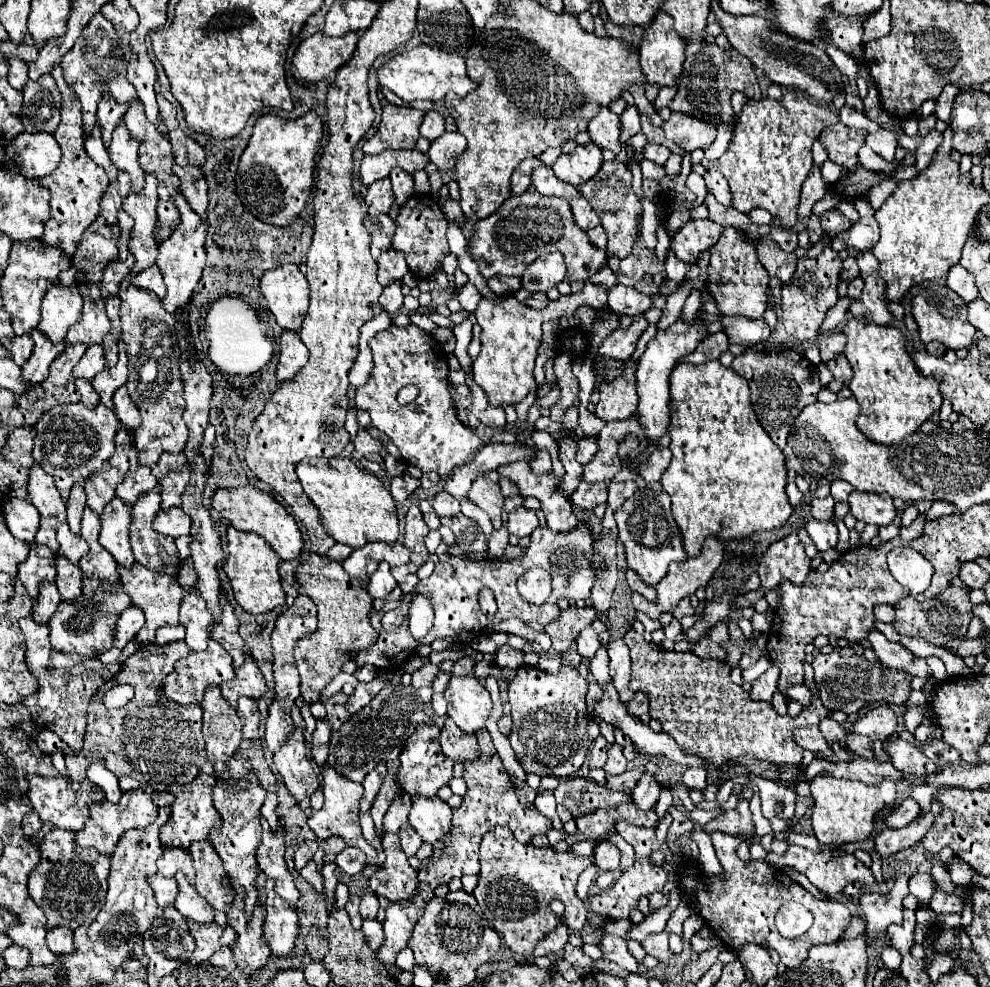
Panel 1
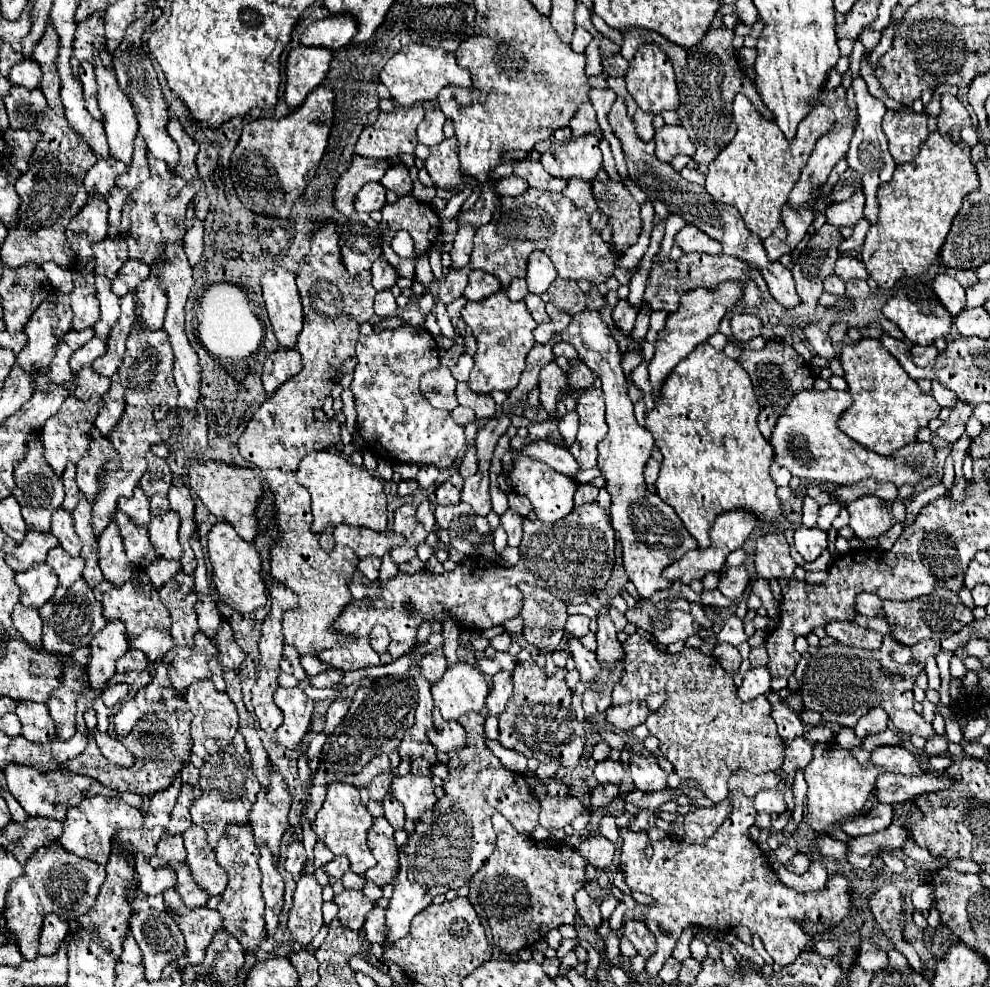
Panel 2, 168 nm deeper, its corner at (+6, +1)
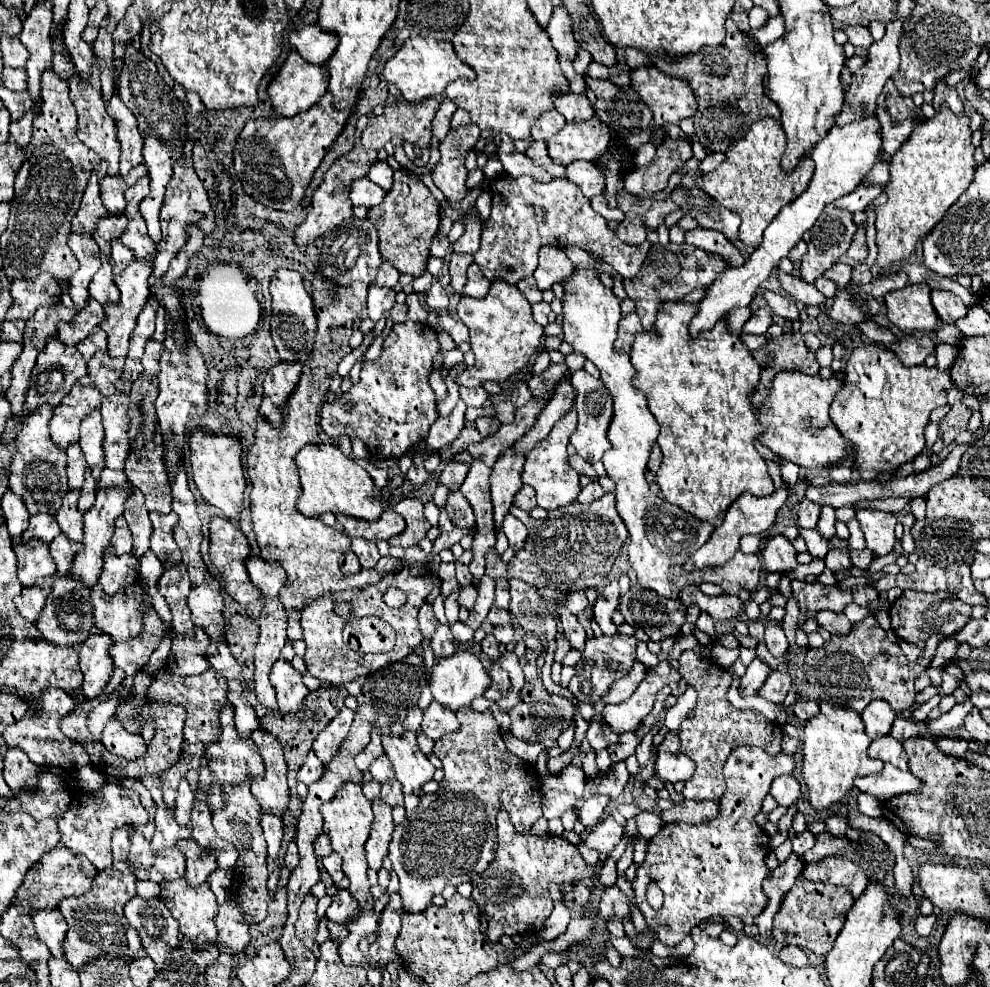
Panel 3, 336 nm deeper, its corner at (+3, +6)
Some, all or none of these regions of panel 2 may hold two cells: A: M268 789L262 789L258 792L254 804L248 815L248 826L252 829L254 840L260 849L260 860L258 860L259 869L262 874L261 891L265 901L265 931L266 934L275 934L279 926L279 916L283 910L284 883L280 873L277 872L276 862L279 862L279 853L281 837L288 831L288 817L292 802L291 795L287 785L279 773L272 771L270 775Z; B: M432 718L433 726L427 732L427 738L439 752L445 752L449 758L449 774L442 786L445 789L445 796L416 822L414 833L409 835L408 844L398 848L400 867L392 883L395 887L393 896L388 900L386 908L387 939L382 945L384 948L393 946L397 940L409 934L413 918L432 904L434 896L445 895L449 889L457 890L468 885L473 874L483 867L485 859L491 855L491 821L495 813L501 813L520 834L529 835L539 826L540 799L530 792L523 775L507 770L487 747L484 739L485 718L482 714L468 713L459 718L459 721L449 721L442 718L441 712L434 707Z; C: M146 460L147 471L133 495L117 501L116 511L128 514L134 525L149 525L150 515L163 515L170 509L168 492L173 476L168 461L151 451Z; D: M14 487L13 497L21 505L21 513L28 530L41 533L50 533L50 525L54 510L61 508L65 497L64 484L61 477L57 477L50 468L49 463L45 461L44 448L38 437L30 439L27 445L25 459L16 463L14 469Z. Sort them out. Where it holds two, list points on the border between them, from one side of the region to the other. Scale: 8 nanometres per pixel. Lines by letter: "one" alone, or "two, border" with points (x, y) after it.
A: two, border (259, 848), (265, 845), (271, 851), (274, 863)
B: two, border (459, 721), (458, 723), (465, 733), (465, 744), (460, 749), (452, 750), (447, 754)
C: two, border (138, 484), (148, 497), (150, 514)
D: one

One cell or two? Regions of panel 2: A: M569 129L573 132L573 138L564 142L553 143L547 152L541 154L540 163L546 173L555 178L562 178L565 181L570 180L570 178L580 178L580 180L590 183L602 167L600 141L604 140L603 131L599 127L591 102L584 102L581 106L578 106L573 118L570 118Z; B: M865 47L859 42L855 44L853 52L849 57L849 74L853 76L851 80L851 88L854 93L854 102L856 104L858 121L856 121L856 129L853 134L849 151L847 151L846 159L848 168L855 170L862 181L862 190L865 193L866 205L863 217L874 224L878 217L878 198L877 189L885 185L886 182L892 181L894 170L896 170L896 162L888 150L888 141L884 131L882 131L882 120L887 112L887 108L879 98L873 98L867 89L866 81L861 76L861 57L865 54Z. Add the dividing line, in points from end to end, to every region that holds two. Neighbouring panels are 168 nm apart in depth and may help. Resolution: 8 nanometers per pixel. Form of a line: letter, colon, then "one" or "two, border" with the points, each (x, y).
A: two, border (573, 135), (579, 136), (591, 133), (599, 141)
B: one

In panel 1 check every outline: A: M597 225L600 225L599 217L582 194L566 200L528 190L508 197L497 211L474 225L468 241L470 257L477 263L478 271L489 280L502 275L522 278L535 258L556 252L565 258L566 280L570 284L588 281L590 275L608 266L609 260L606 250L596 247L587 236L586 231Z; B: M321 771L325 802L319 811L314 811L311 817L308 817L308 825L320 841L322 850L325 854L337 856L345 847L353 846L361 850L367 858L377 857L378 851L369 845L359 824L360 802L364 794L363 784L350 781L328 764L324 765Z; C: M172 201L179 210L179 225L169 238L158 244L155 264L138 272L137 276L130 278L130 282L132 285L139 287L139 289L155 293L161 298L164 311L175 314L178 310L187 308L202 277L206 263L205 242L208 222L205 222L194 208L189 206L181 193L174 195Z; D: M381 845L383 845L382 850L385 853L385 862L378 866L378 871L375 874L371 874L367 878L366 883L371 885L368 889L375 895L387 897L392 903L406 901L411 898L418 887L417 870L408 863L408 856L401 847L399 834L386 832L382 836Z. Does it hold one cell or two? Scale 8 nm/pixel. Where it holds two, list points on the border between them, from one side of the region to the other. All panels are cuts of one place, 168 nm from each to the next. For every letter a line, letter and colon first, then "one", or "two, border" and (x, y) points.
A: two, border (568, 200), (574, 220), (585, 231)
B: two, border (321, 843), (331, 836), (339, 836), (347, 845)
C: two, border (155, 264), (162, 274), (165, 286), (162, 299)
D: one

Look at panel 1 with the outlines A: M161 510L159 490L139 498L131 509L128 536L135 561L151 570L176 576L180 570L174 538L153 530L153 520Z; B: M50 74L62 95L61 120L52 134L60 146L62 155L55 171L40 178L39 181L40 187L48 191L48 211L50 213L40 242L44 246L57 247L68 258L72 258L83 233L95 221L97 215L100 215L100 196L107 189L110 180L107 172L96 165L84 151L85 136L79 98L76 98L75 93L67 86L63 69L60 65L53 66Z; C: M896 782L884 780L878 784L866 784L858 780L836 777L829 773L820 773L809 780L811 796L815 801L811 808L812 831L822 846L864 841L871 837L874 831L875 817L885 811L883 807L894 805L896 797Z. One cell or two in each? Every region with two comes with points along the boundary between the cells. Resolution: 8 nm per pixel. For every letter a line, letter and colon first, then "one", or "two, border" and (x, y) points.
A: one
B: one
C: one

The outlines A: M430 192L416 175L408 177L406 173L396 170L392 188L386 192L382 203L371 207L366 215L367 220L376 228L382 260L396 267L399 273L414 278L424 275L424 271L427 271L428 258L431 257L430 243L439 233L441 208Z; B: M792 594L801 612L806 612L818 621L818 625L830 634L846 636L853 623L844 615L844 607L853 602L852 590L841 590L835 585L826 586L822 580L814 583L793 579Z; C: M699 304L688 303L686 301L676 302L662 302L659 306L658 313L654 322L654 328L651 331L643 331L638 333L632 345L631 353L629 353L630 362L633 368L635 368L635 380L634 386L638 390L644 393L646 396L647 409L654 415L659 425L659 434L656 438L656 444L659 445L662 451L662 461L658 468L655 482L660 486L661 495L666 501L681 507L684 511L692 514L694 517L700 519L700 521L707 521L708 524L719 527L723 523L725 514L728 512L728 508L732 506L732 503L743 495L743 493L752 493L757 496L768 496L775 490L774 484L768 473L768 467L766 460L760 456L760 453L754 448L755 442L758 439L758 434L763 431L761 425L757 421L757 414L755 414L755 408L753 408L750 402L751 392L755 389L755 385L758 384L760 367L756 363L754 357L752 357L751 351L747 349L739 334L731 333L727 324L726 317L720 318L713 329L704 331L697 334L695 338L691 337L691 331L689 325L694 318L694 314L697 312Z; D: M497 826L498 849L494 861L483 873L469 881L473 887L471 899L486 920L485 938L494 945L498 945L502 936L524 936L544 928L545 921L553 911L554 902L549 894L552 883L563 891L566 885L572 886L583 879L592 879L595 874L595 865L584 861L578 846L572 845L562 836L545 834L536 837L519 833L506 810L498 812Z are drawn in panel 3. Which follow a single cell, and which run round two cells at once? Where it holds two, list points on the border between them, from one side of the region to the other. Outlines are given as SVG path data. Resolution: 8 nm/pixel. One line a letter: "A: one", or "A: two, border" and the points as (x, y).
A: one
B: two, border (842, 612), (823, 608), (815, 615), (815, 618)
C: one
D: one

